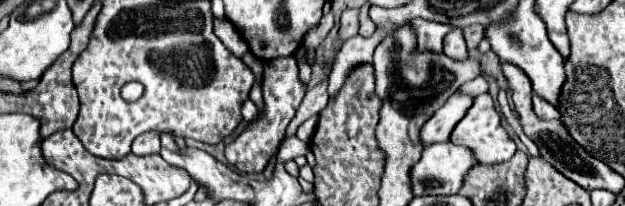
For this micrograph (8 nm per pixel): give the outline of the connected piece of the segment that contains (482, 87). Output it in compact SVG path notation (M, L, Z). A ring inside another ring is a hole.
M479 76L479 78L475 78L475 80L465 82L459 90L461 90L463 94L467 94L467 96L475 97L488 92L488 83L483 76Z

